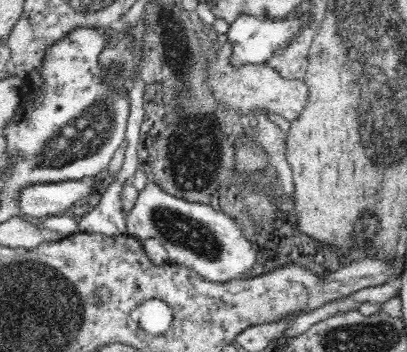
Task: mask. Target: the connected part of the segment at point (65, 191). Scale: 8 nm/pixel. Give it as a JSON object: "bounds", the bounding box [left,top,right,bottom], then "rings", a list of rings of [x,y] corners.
{"bounds":[18,180,92,217],"rings":[[[82,180],[56,183],[30,183],[18,191],[20,211],[32,217],[62,215],[86,197],[91,195],[92,187]]]}

